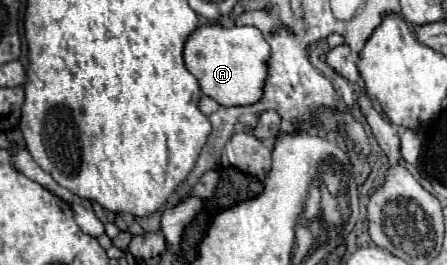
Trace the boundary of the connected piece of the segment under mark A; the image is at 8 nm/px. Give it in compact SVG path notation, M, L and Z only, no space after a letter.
M205 24L189 34L183 48L185 66L199 80L201 92L215 98L221 106L247 106L263 96L269 54L271 48L255 26L225 28Z

